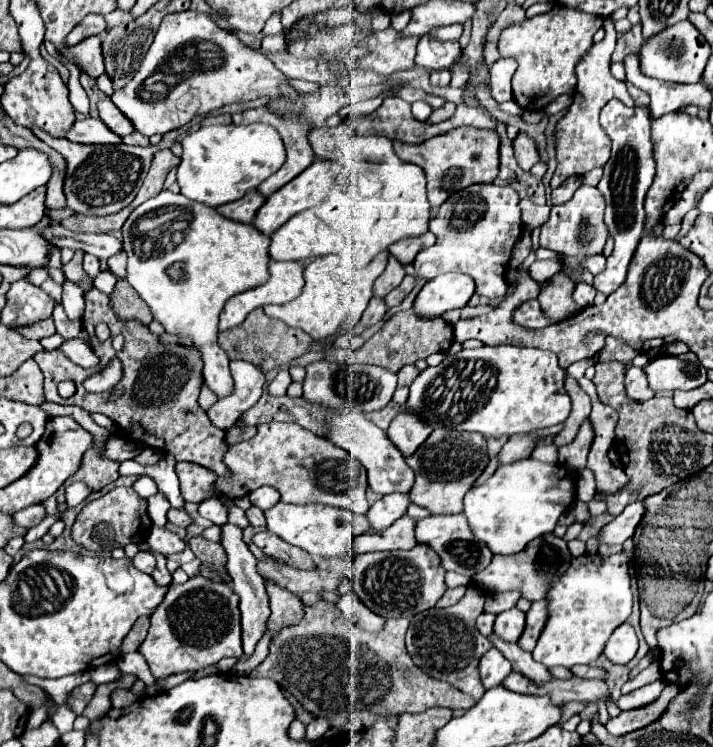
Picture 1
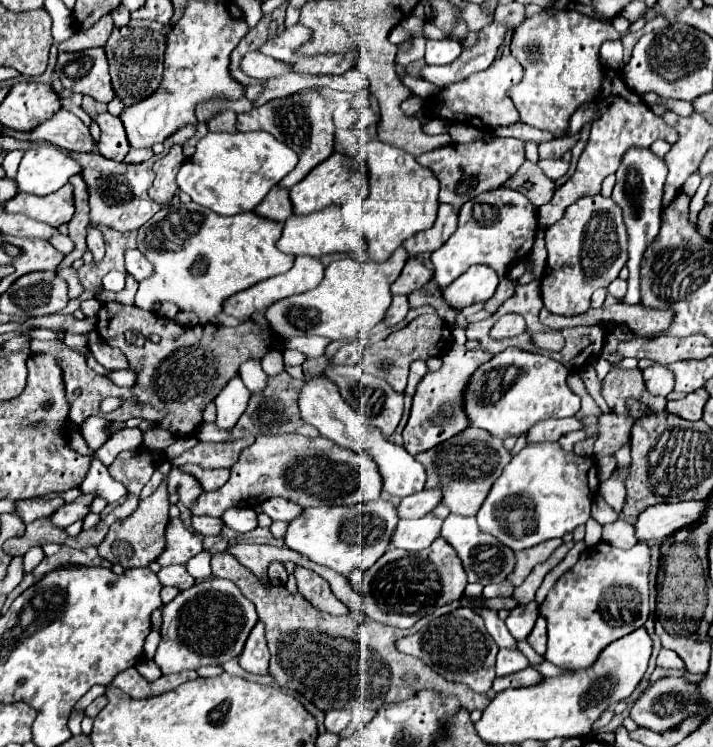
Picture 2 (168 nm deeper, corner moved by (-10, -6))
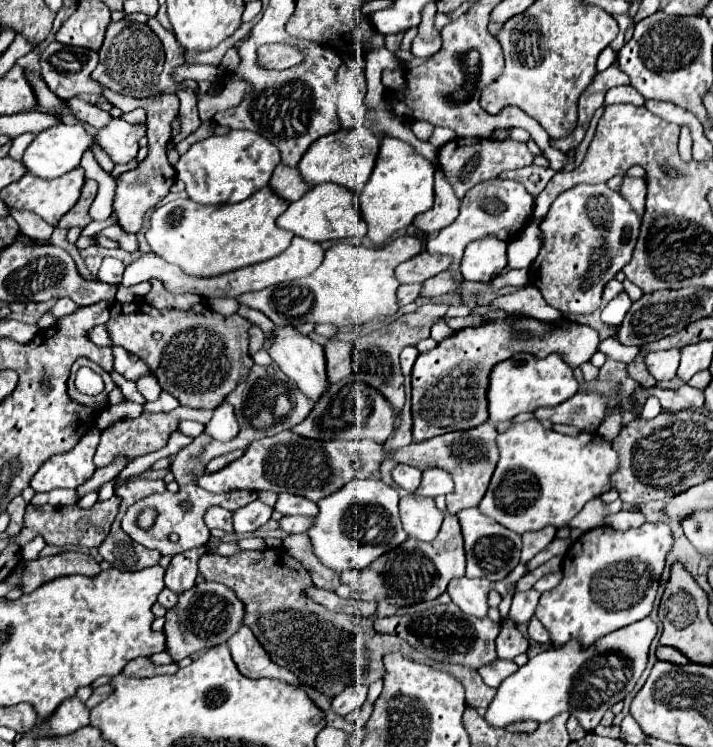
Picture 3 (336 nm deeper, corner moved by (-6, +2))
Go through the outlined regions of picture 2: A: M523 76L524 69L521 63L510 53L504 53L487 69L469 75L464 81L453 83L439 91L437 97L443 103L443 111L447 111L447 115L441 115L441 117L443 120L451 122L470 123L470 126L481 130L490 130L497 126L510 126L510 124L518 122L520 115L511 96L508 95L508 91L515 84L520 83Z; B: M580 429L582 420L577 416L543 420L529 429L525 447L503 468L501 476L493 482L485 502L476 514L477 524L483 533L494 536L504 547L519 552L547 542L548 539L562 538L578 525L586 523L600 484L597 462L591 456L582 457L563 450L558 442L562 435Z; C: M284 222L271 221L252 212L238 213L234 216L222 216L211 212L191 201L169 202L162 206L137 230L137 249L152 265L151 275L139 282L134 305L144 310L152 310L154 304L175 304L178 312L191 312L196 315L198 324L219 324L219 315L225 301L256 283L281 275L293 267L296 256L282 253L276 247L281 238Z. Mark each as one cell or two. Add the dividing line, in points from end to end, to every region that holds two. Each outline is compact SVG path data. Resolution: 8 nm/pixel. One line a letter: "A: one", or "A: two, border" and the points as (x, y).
A: one
B: two, border (557, 442), (539, 442), (526, 445)
C: one

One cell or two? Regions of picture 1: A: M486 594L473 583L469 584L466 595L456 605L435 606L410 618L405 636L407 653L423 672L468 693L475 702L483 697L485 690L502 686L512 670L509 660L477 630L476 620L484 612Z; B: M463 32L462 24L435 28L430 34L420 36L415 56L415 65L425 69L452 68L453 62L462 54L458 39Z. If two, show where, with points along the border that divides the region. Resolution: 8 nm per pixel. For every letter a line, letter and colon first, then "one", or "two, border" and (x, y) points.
A: two, border (491, 645), (483, 654), (478, 664), (479, 678), (485, 689)
B: two, border (429, 34), (441, 40), (457, 41)

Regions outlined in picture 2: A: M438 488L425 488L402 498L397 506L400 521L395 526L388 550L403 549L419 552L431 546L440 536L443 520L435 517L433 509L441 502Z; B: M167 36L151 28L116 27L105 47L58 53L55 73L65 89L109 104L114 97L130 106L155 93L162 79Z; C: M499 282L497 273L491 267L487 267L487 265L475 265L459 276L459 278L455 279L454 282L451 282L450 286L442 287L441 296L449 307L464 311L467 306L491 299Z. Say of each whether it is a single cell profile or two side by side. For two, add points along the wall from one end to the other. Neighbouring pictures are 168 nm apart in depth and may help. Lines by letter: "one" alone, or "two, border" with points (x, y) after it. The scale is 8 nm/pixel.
A: two, border (431, 513), (428, 512), (418, 518), (400, 519)
B: two, border (104, 47), (110, 82), (115, 96)
C: one

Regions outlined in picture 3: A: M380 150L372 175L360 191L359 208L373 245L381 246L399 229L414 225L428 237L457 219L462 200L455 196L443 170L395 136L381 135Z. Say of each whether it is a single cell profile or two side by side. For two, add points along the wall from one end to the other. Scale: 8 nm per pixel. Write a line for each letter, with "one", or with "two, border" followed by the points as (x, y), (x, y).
A: two, border (437, 167), (433, 173), (433, 203), (428, 209), (418, 214), (412, 222)

